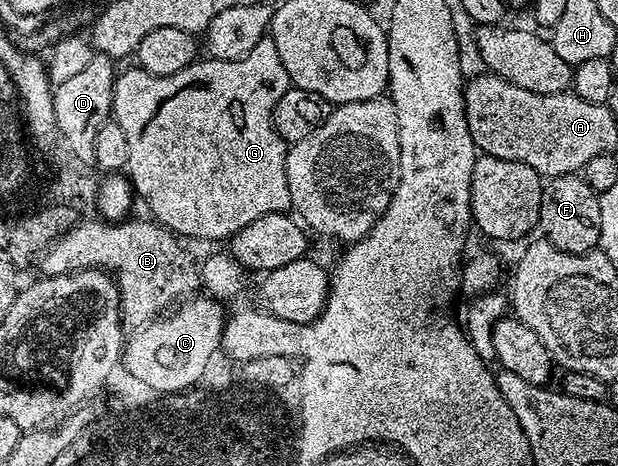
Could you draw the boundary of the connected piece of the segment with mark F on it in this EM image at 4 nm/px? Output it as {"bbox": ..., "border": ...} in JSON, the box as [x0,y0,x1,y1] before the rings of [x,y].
{"bbox":[538,175,602,254],"border":[[[583,175],[554,176],[544,184],[538,228],[543,239],[549,240],[558,250],[570,254],[591,252],[599,245],[602,230],[600,198]]]}

